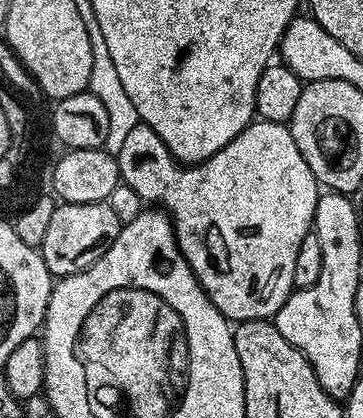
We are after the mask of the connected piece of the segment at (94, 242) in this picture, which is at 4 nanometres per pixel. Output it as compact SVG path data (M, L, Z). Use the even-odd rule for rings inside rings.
M61 202L51 212L51 224L43 235L43 244L39 247L41 258L47 264L54 279L66 278L75 272L83 272L95 264L115 244L115 236L119 236L122 222L108 202L95 204L71 204Z

